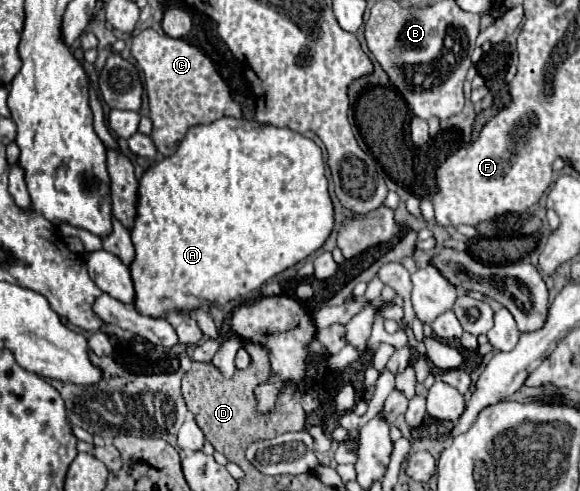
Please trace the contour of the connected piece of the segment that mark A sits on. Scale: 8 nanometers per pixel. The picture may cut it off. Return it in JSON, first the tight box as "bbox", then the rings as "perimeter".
{"bbox":[129,117,335,317],"perimeter":[[[223,117],[209,125],[191,127],[173,155],[151,165],[139,181],[137,213],[139,215],[131,229],[131,239],[133,239],[137,255],[129,269],[131,269],[133,283],[135,283],[135,309],[139,313],[151,315],[151,317],[163,317],[167,313],[179,313],[183,309],[197,309],[203,303],[225,305],[237,297],[245,297],[247,293],[259,289],[273,275],[277,275],[277,273],[285,271],[287,267],[293,267],[295,263],[313,255],[327,241],[327,237],[333,231],[333,223],[335,223],[333,201],[327,191],[327,177],[325,177],[325,163],[323,163],[321,147],[313,139],[309,139],[293,129],[259,125],[253,119],[247,121],[247,119],[235,119],[235,117]]]}

